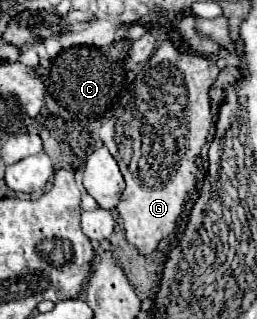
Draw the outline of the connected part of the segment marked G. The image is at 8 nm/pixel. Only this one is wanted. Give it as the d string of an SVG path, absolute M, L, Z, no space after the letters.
M165 40L149 58L147 66L135 76L131 84L129 100L101 126L99 136L111 156L117 160L127 188L121 194L117 214L121 216L127 240L143 254L151 254L161 238L175 232L177 220L185 212L191 198L195 198L197 186L197 166L195 158L201 154L203 146L211 140L215 132L215 122L209 106L209 86L217 78L219 68L207 56L197 56L191 52L181 52L179 46Z

